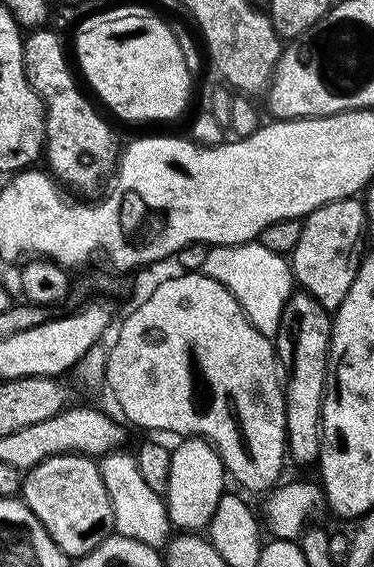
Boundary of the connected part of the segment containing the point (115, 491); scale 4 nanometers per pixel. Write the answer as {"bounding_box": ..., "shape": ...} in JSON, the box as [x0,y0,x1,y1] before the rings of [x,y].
{"bounding_box":[100,451,173,550],"shape":[[[122,451],[111,453],[100,459],[100,472],[110,500],[114,506],[115,532],[123,537],[141,541],[156,550],[164,549],[170,540],[173,525],[167,517],[166,503],[160,493],[150,489],[145,478],[141,477],[136,468],[136,460],[130,454]]]}

